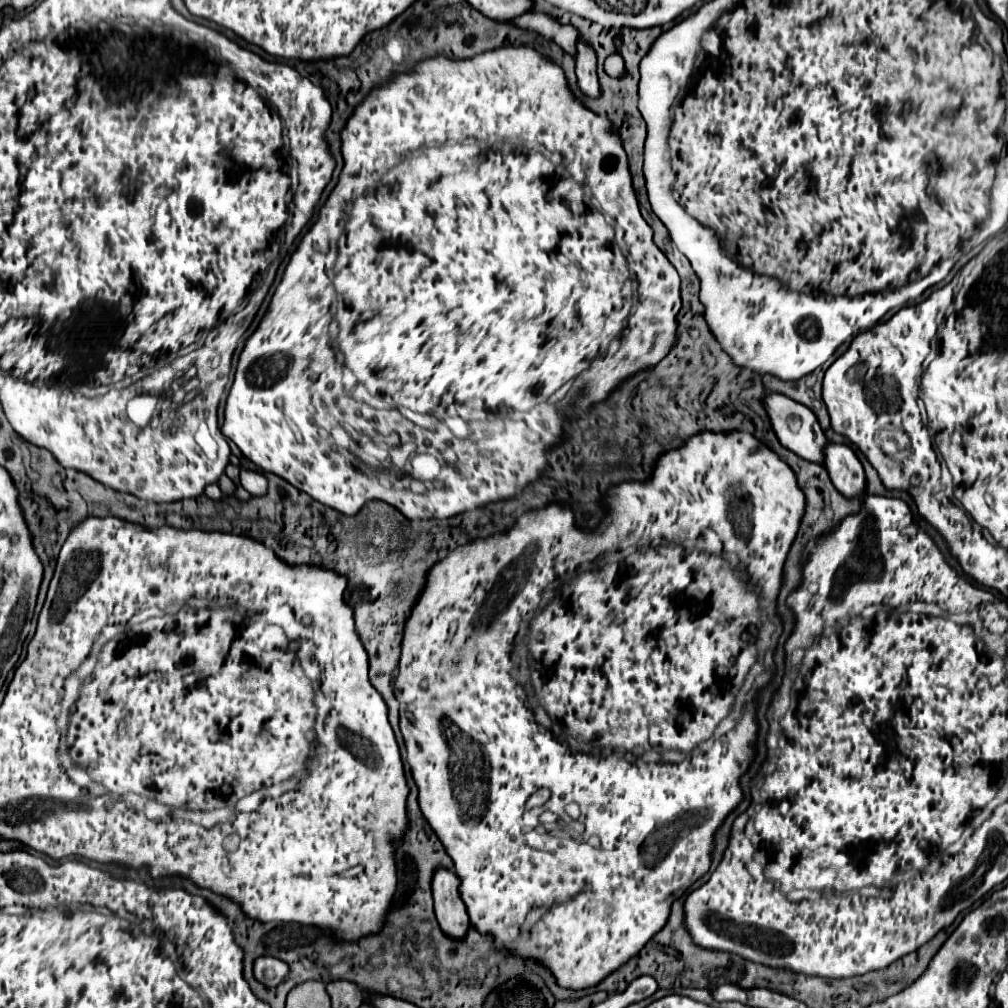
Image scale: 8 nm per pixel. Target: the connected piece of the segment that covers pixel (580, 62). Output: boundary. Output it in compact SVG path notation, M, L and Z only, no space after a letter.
M585 46L577 48L577 84L581 88L581 92L589 98L599 98L599 82L597 82L597 74L595 74L595 52L587 50Z

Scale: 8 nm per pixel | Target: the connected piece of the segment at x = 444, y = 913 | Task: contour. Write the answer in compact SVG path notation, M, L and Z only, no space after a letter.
M439 866L433 874L431 886L439 926L443 926L443 932L451 934L451 938L463 938L469 928L469 914L459 896L459 876Z

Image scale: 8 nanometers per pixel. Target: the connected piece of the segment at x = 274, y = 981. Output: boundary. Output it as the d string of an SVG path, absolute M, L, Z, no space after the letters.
M259 956L255 958L255 978L265 986L277 986L287 976L287 964L273 956Z

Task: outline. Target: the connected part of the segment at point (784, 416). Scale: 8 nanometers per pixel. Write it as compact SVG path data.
M767 394L763 398L763 406L765 406L765 412L771 420L771 426L777 434L779 442L787 450L795 452L797 456L801 456L809 462L819 462L819 464L823 462L823 446L827 444L827 438L825 438L817 418L815 418L815 414L807 406L803 406L791 398L783 398L783 394Z

